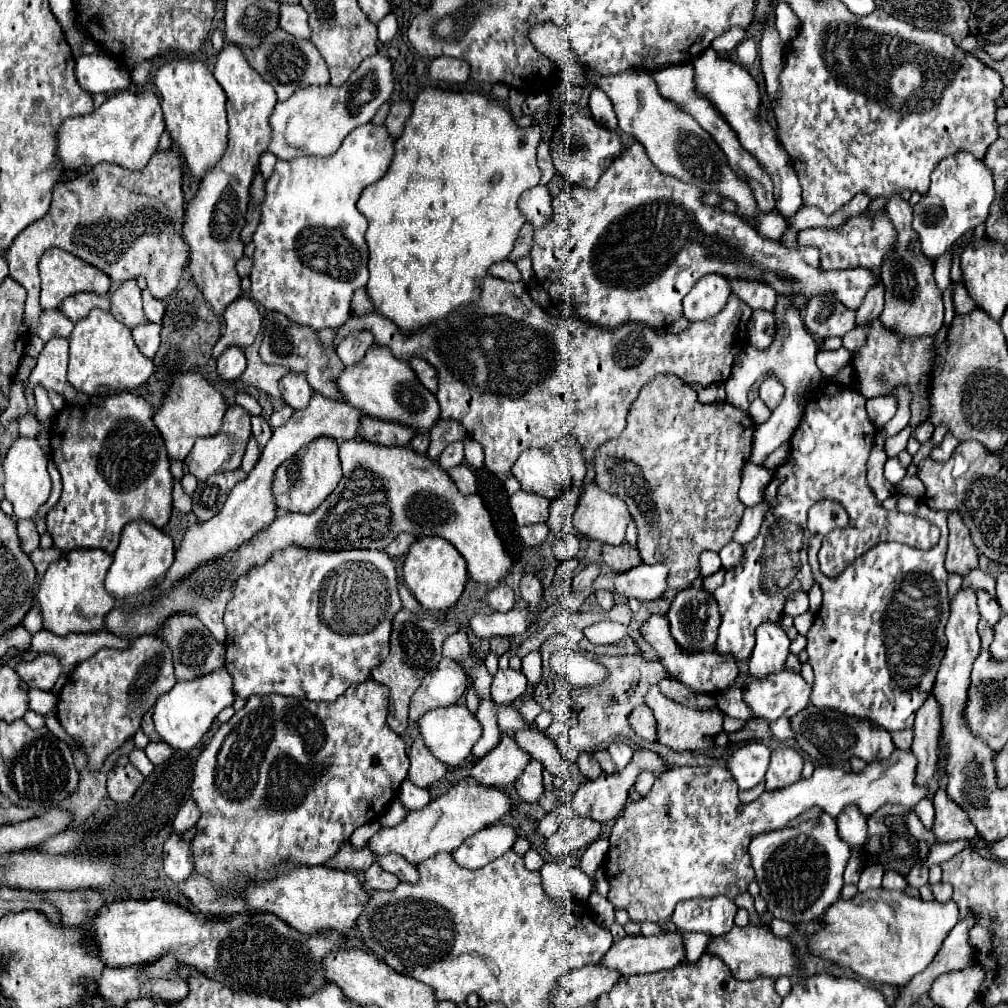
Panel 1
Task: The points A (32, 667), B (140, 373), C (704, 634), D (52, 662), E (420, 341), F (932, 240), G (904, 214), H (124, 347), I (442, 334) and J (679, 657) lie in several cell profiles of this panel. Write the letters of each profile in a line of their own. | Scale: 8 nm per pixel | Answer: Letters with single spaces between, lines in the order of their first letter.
A D
B H
C
E I
F
G
J

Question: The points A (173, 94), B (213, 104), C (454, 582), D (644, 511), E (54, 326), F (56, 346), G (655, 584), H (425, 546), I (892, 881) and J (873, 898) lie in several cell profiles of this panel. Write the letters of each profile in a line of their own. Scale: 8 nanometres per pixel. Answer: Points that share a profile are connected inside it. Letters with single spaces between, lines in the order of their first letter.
A B
C H
D
E
F
G
I
J

